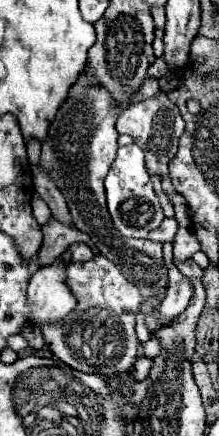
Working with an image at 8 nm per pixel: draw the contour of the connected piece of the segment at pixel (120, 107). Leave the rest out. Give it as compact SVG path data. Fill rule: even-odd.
M86 71L80 73L76 83L70 87L66 101L60 105L54 121L50 123L48 135L42 141L42 155L38 163L38 167L44 173L48 173L48 177L56 183L56 187L66 197L74 225L82 233L88 233L92 237L92 243L98 247L98 251L106 255L110 261L114 261L114 265L122 271L124 277L128 277L132 283L138 283L146 299L140 307L144 315L146 311L158 307L160 299L156 299L154 293L168 285L168 271L162 259L162 243L150 239L124 239L122 235L118 235L106 209L104 177L108 175L108 169L116 159L116 149L118 149L116 143L118 131L114 129L116 119L126 107L134 103L142 103L154 95L160 95L158 79L146 77L140 89L132 93L128 101L118 103L112 97L112 93L96 81L96 77L88 75Z

